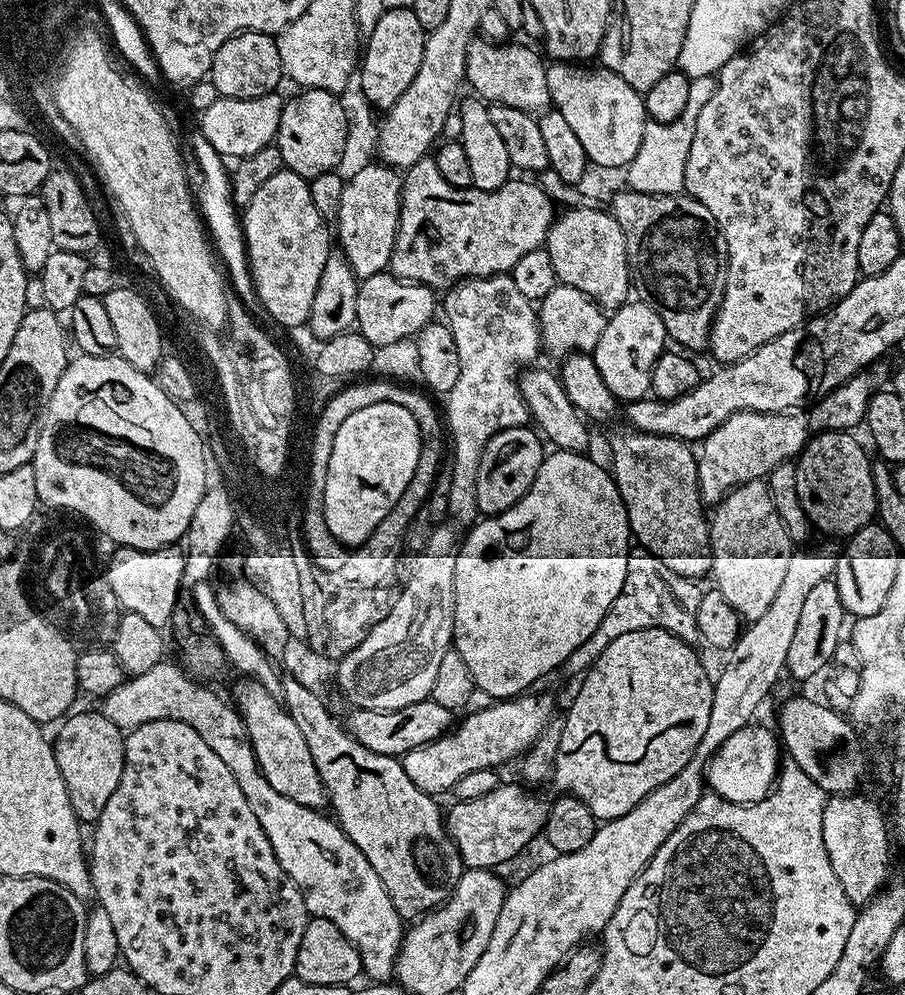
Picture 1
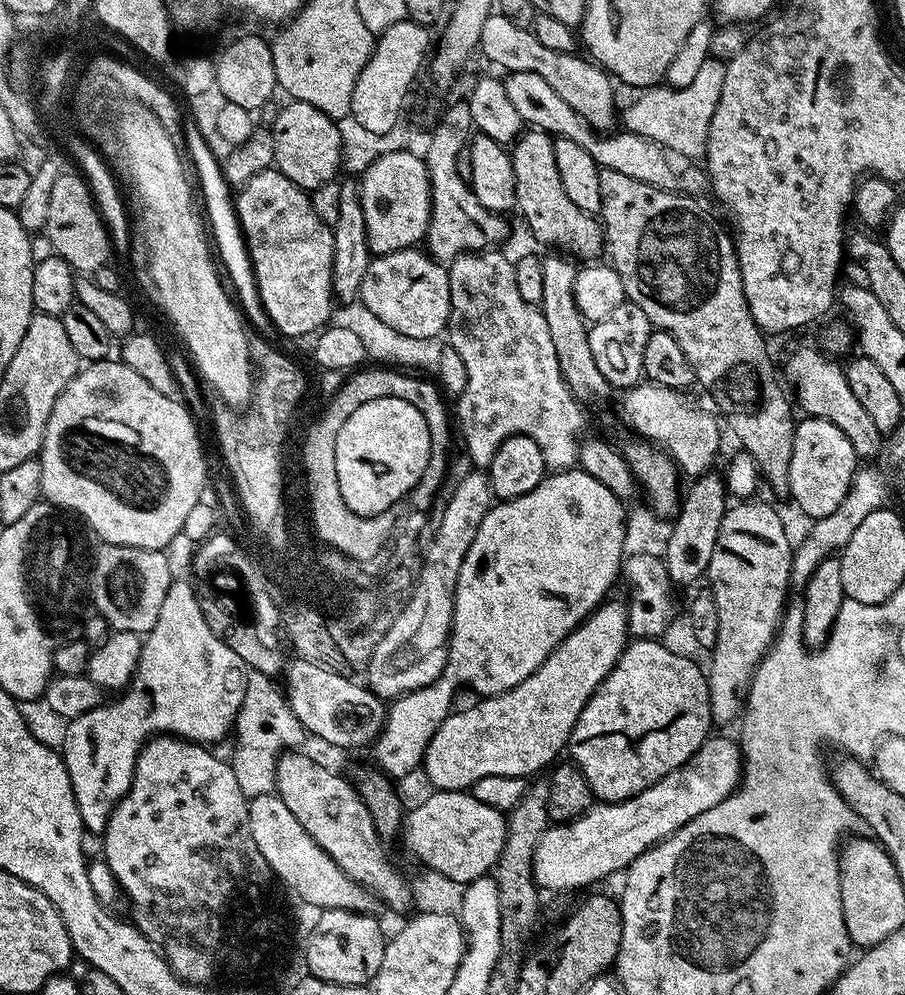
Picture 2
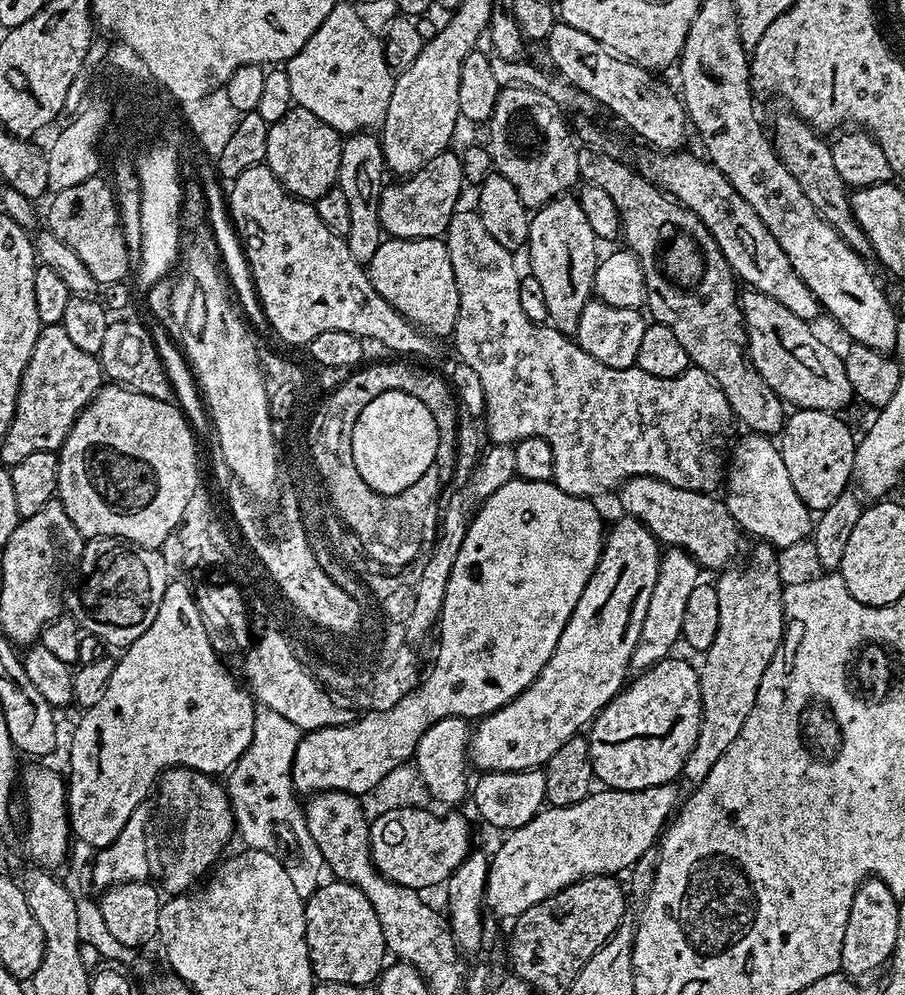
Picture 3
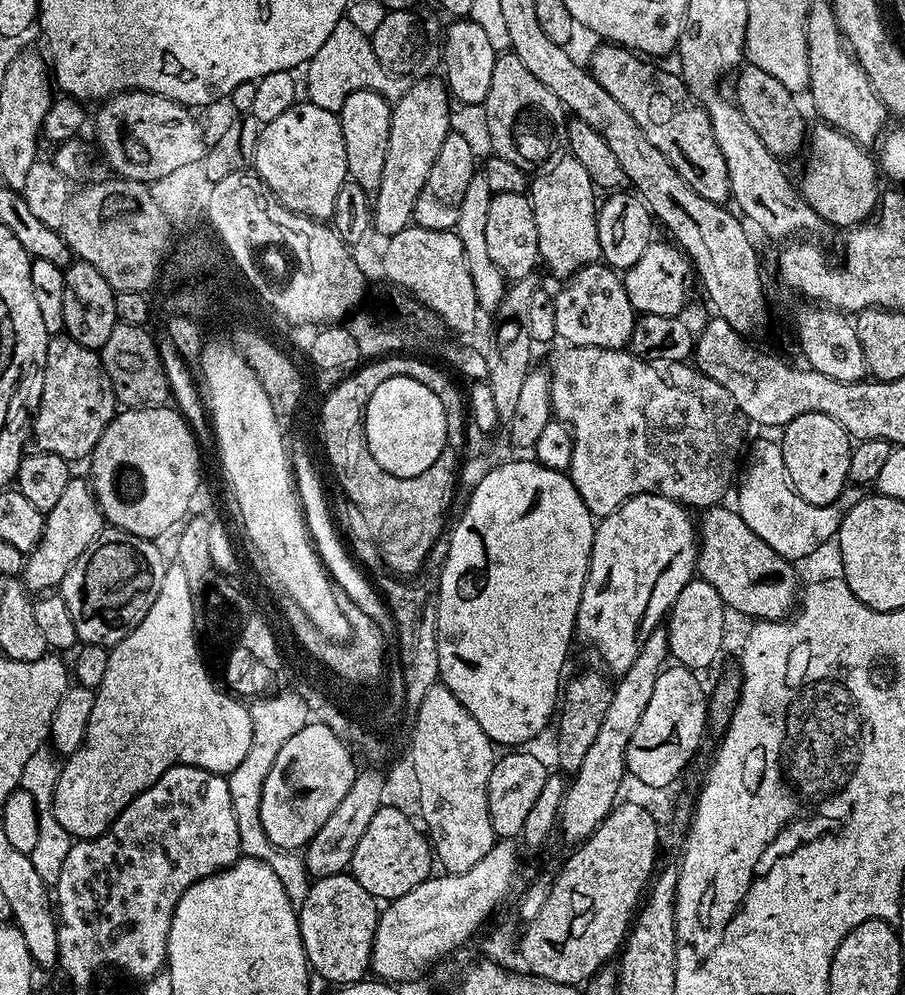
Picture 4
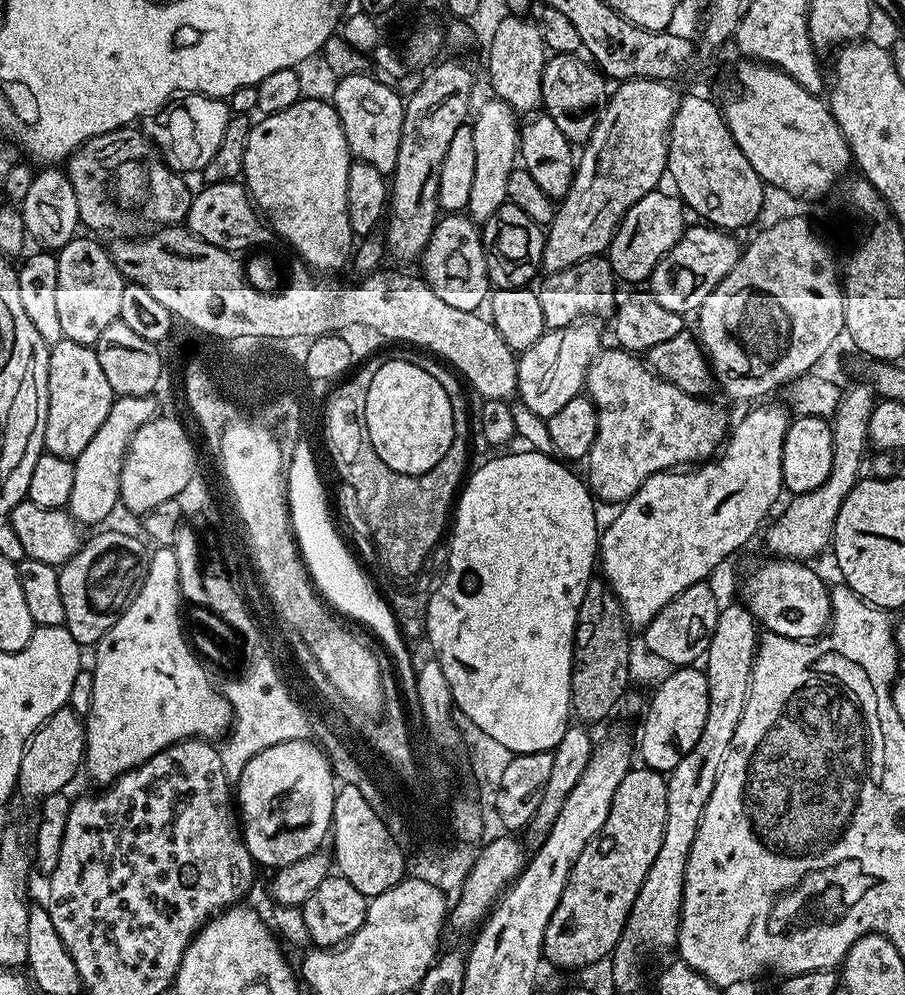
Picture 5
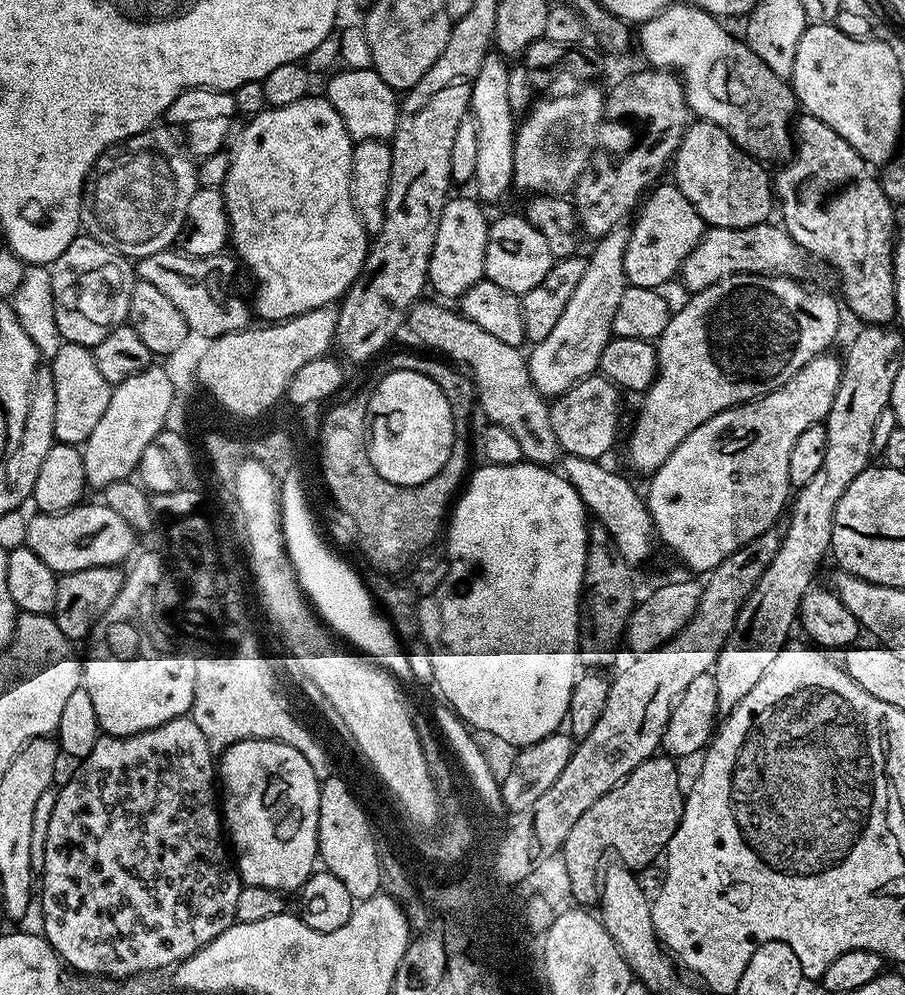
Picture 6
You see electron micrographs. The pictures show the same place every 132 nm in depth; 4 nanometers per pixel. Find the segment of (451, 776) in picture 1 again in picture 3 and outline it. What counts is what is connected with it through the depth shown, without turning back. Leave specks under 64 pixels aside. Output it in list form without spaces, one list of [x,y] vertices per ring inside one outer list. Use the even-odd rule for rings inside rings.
[[[620,518],[616,525],[607,529],[604,543],[600,550],[600,560],[596,563],[596,569],[590,574],[586,582],[586,590],[582,590],[582,598],[578,598],[578,606],[574,606],[574,614],[570,614],[570,622],[566,622],[566,630],[562,630],[562,638],[558,638],[558,646],[554,646],[554,654],[550,654],[550,662],[542,666],[538,678],[518,694],[506,706],[494,710],[488,716],[482,716],[475,721],[471,729],[471,740],[468,743],[468,758],[473,765],[477,764],[480,772],[513,772],[514,770],[526,770],[527,768],[540,768],[548,763],[548,760],[559,748],[566,746],[572,736],[581,735],[595,720],[596,716],[604,709],[613,698],[618,695],[630,676],[630,658],[634,654],[634,646],[638,646],[638,634],[642,634],[642,621],[646,619],[646,609],[650,602],[650,594],[654,591],[654,582],[658,582],[658,566],[662,548],[652,531],[642,522],[631,518]]]

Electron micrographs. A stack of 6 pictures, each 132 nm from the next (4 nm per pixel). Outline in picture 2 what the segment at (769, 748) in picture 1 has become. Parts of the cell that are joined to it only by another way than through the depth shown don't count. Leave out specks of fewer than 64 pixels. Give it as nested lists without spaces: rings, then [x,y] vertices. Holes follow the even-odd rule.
[[[709,735],[702,742],[698,751],[682,766],[670,770],[658,782],[654,782],[646,790],[634,794],[625,800],[615,802],[596,802],[577,820],[570,820],[567,824],[553,823],[542,834],[538,842],[538,850],[534,854],[534,878],[541,889],[549,888],[552,892],[572,892],[575,888],[584,888],[587,884],[596,884],[615,872],[623,873],[629,864],[655,844],[667,836],[673,836],[686,822],[698,818],[706,810],[718,806],[740,787],[740,777],[744,771],[744,762],[740,755],[740,745],[728,736]]]

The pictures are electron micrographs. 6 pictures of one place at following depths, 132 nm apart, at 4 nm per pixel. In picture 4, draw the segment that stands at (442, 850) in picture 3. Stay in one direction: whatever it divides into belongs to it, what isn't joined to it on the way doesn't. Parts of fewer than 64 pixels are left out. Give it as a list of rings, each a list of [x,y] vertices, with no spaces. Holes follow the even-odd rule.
[[[383,807],[374,814],[370,826],[366,826],[366,834],[362,834],[362,842],[358,842],[358,850],[354,850],[354,858],[350,865],[350,874],[371,896],[380,902],[391,902],[402,898],[402,894],[410,894],[414,886],[433,875],[434,851],[421,829],[406,818],[406,814],[392,807]]]

